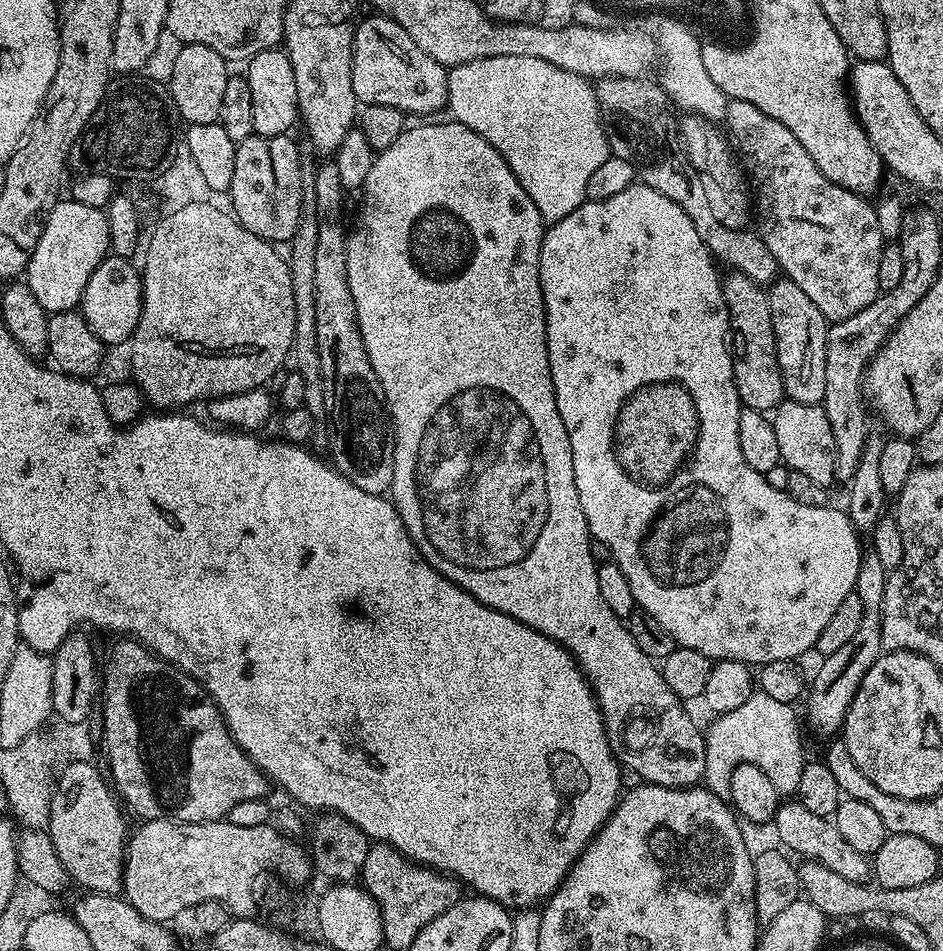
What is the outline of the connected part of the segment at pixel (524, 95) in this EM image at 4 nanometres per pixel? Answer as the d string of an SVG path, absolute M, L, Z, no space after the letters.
M487 56L451 65L448 68L446 108L452 111L451 119L455 123L474 130L474 134L486 138L486 142L502 154L504 163L514 170L514 178L518 178L522 190L530 194L530 202L538 206L538 214L548 226L566 218L566 214L585 203L592 175L610 160L595 87L585 77L570 74L570 70L562 70L550 62L542 62L542 58Z

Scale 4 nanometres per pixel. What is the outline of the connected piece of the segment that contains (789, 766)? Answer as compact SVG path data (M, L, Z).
M756 690L753 691L750 698L746 698L746 702L742 702L742 706L738 706L738 710L719 713L713 719L716 721L704 732L706 770L704 771L703 783L716 790L727 789L728 779L733 770L740 764L749 764L750 766L758 766L758 770L762 770L762 774L766 774L766 778L770 778L770 782L774 782L774 786L780 791L781 797L788 798L795 794L806 763L804 740L800 737L802 720L801 717L800 720L796 717L796 710L793 705L778 702L776 699L770 698L765 692Z

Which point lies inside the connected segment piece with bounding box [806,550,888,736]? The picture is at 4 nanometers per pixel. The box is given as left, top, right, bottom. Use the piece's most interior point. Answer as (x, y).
(831, 691)

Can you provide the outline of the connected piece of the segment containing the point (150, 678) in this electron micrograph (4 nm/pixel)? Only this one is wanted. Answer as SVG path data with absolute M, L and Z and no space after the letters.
M117 640L120 641L113 646L108 665L102 668L104 756L108 759L107 775L126 808L128 803L127 811L137 812L141 821L201 824L225 819L238 802L265 799L270 789L268 777L234 742L224 716L208 691L194 677L187 676L181 668L156 656L136 640Z

